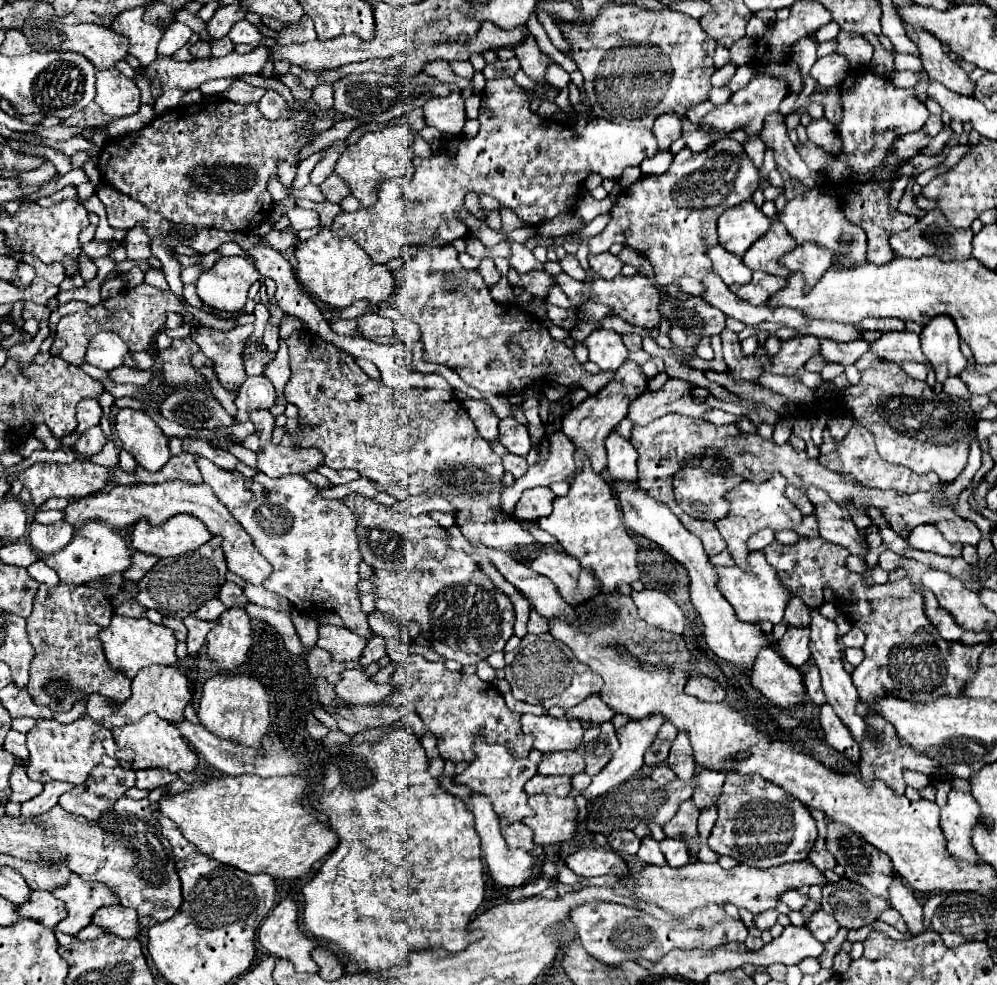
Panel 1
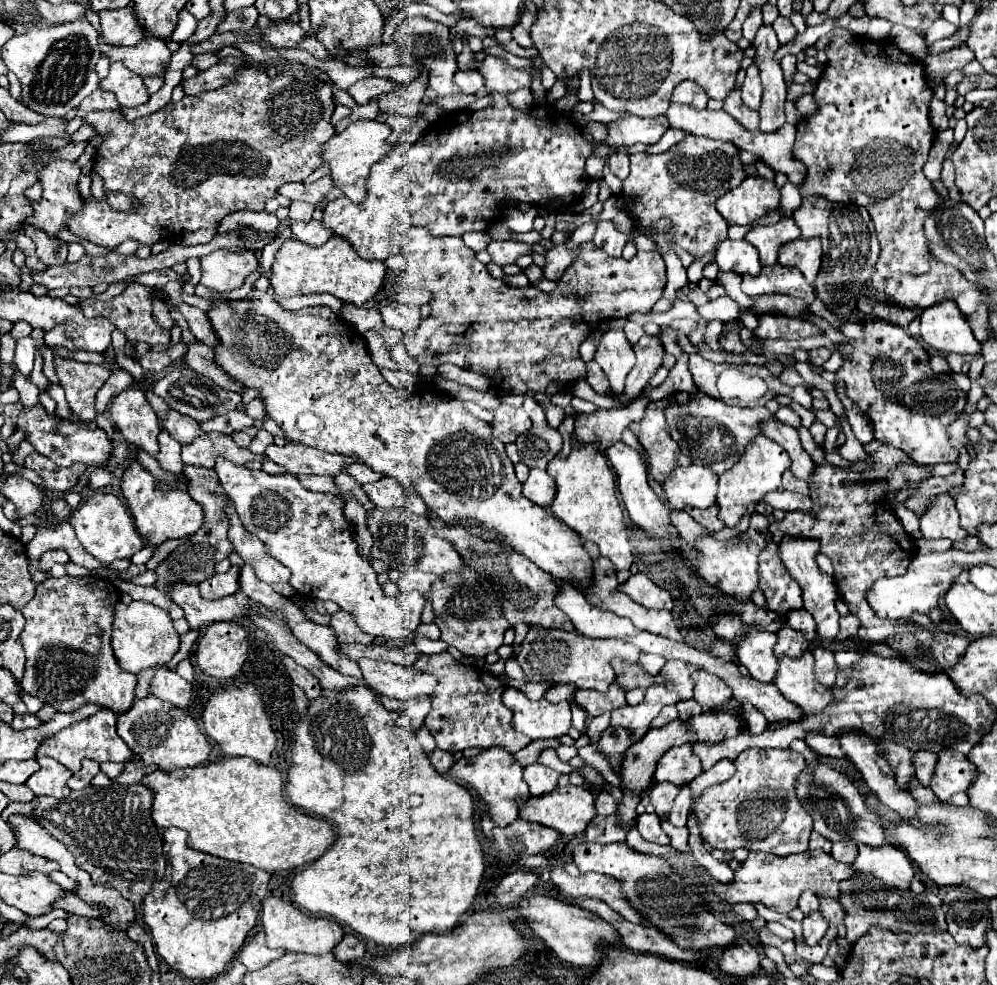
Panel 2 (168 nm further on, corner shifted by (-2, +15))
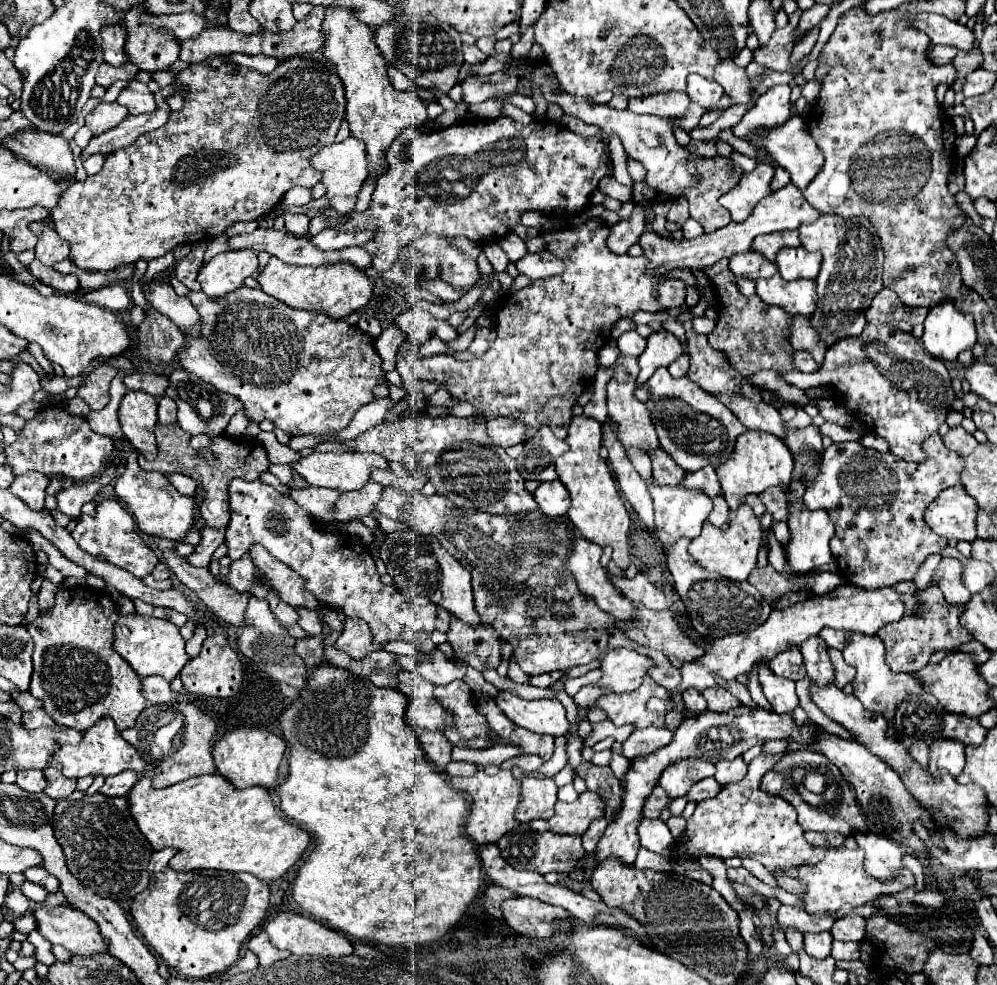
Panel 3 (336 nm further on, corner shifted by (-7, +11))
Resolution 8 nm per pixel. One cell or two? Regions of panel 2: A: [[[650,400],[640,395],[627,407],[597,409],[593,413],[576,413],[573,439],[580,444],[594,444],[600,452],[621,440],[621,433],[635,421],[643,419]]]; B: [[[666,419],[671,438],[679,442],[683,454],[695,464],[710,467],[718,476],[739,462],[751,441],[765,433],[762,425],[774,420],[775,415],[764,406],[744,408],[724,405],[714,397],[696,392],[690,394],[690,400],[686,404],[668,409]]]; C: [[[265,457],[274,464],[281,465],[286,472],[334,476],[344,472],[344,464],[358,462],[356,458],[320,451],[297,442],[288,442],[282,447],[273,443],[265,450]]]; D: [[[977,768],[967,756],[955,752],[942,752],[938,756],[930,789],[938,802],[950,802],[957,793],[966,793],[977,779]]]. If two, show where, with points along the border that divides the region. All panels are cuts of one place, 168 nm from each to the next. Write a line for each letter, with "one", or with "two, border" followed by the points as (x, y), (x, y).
A: one
B: one
C: one
D: one

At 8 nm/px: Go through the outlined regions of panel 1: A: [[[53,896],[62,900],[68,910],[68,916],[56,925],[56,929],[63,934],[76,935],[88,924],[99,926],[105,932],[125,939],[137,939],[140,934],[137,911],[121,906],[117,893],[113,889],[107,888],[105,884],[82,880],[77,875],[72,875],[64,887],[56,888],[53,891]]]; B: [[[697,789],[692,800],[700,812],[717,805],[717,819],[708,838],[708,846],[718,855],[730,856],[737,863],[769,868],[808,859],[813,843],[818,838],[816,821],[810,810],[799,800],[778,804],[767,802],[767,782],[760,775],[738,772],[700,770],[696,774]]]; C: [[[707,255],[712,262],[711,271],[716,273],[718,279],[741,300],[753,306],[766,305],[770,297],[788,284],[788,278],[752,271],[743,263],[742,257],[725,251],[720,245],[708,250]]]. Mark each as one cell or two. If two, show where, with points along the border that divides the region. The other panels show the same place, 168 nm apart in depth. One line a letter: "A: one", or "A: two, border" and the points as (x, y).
A: two, border (118, 904), (112, 903), (107, 906), (101, 906), (92, 915), (92, 923)
B: two, border (726, 773), (721, 788), (716, 802)
C: two, border (753, 271), (747, 283), (734, 283), (730, 287)

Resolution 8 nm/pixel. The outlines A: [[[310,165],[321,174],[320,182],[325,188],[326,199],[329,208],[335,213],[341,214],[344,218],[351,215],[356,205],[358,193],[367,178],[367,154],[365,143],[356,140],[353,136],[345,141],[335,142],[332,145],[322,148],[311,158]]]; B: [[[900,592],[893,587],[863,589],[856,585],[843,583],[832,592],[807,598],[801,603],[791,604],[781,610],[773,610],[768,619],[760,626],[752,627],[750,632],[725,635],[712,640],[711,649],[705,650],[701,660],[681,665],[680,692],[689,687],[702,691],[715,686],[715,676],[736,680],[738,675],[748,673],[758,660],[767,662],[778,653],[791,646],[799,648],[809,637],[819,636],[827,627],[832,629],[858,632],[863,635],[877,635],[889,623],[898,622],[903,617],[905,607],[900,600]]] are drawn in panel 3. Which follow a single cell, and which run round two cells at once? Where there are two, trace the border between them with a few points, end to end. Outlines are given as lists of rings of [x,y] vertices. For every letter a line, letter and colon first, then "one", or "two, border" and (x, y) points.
A: one
B: one

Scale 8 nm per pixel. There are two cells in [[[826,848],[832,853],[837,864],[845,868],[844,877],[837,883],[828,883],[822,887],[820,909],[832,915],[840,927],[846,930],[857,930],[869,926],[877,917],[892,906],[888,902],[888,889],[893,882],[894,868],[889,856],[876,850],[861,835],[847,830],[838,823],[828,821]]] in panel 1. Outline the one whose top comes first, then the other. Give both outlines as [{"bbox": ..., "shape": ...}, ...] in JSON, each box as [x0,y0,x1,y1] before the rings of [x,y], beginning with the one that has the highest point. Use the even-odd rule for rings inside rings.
[{"bbox":[826,821,894,899],"shape":[[[828,821],[828,830],[826,835],[826,848],[832,853],[837,864],[845,868],[844,877],[861,884],[862,887],[873,893],[874,896],[888,899],[888,889],[893,882],[894,868],[891,865],[889,856],[876,850],[861,835],[855,831],[847,830],[846,827],[839,826],[838,823]]]},{"bbox":[820,877,892,930],"shape":[[[843,877],[837,883],[828,883],[822,887],[820,909],[832,915],[840,927],[857,930],[869,926],[877,917],[892,906],[888,899],[874,896],[873,893]]]}]

